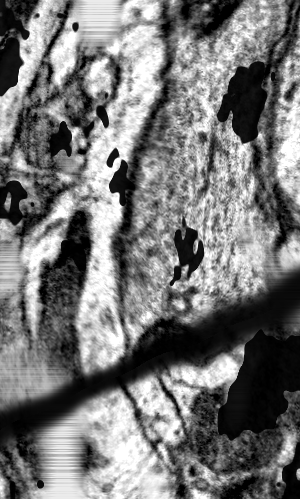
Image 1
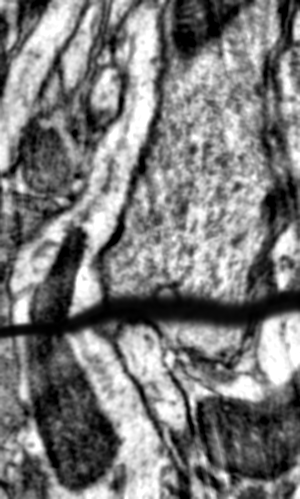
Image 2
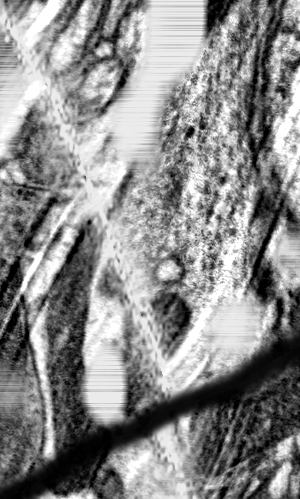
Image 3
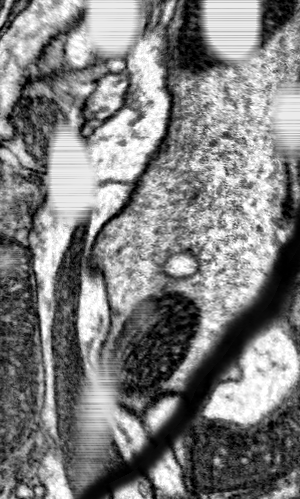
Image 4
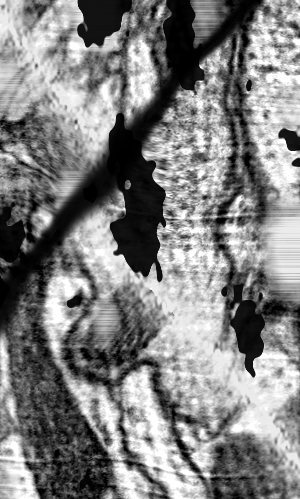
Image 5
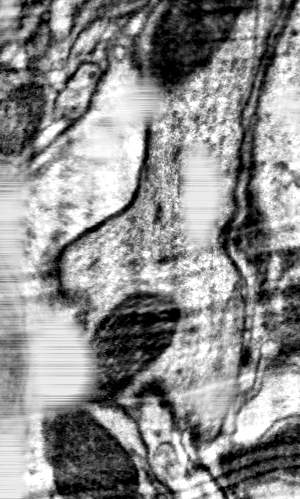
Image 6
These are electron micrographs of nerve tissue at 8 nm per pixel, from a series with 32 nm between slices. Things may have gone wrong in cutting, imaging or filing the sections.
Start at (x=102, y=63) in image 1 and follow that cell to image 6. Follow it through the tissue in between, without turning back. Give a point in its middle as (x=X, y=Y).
(x=75, y=99)

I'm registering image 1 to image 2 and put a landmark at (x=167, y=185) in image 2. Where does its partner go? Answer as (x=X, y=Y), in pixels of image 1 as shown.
(x=183, y=170)

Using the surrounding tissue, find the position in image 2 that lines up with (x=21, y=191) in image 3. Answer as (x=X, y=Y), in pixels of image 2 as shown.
(x=20, y=198)

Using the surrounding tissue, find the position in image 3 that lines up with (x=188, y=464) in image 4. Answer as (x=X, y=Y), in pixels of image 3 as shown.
(x=199, y=448)

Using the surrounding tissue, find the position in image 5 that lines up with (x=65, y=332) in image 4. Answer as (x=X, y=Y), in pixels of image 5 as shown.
(x=23, y=314)

